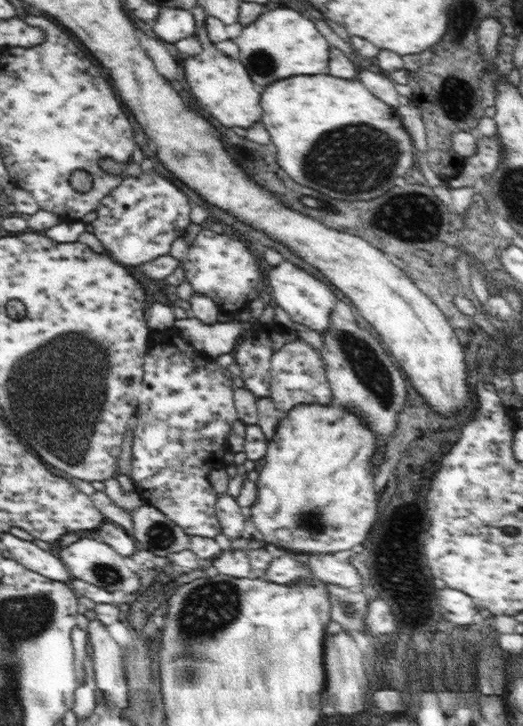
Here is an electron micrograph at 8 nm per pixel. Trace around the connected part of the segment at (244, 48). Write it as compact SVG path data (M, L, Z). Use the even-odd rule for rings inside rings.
M274 8L263 12L260 18L244 26L234 42L239 47L239 61L246 66L250 78L256 84L272 84L280 78L290 78L298 74L328 74L330 44L318 32L316 24L302 12L288 8Z

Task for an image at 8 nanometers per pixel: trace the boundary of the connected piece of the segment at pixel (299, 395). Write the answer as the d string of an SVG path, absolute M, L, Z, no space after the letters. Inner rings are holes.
M294 339L271 356L271 385L269 397L282 415L292 411L298 404L332 404L333 394L326 376L324 359L319 350L302 339Z

